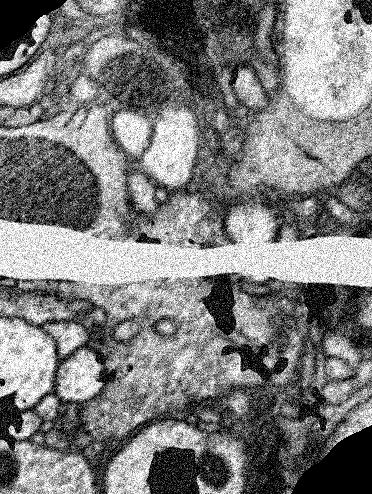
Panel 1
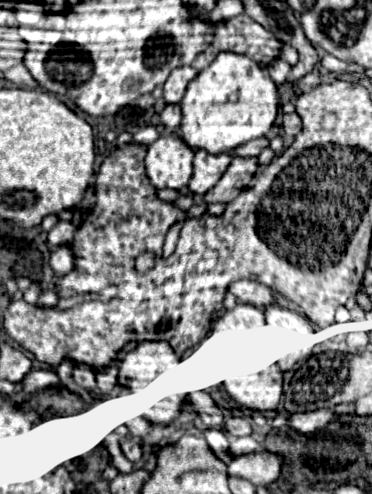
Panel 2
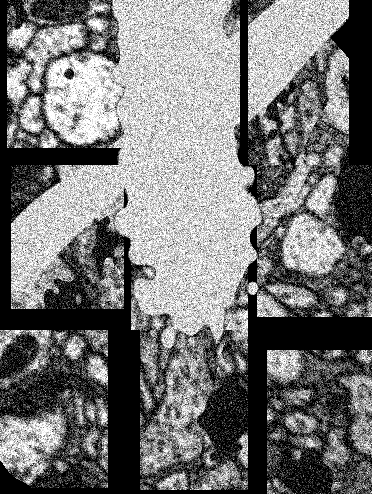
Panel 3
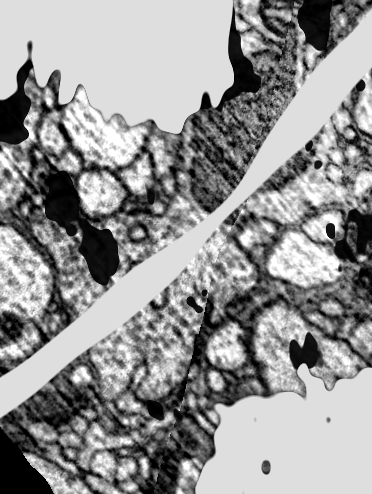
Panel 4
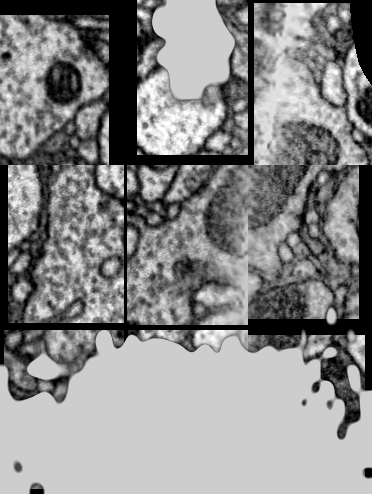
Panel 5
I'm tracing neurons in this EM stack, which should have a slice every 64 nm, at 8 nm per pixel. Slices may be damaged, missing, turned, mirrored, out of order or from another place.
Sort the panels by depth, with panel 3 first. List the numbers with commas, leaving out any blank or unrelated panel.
3, 2, 5, 1, 4

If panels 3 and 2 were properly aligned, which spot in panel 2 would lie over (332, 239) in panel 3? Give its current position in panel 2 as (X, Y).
(269, 392)

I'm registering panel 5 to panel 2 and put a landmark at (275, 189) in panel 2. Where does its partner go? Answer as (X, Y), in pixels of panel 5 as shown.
(229, 192)

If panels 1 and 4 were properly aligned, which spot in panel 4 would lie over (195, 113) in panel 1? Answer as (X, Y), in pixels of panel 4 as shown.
(334, 286)

